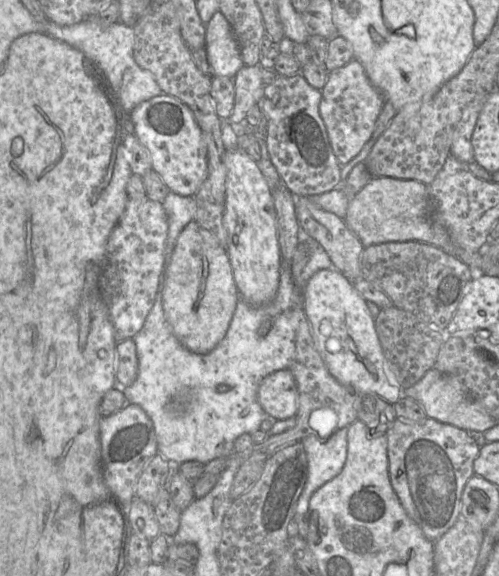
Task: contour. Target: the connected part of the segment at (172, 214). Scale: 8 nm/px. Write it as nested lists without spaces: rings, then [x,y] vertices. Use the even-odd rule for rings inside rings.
[[[171,191],[162,203],[168,220],[168,234],[164,249],[164,271],[166,271],[179,235],[190,222],[195,220],[197,204],[195,197],[181,196]]]

